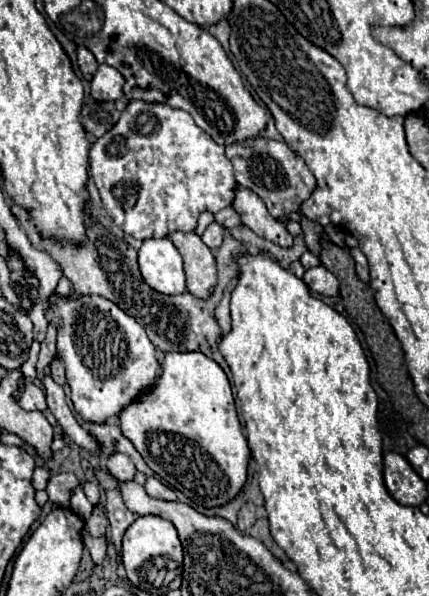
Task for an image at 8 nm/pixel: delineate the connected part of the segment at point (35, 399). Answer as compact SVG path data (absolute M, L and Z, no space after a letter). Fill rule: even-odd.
M26 381L26 389L20 395L18 405L26 411L46 411L46 407L48 407L44 391L36 383L30 383L30 381Z

